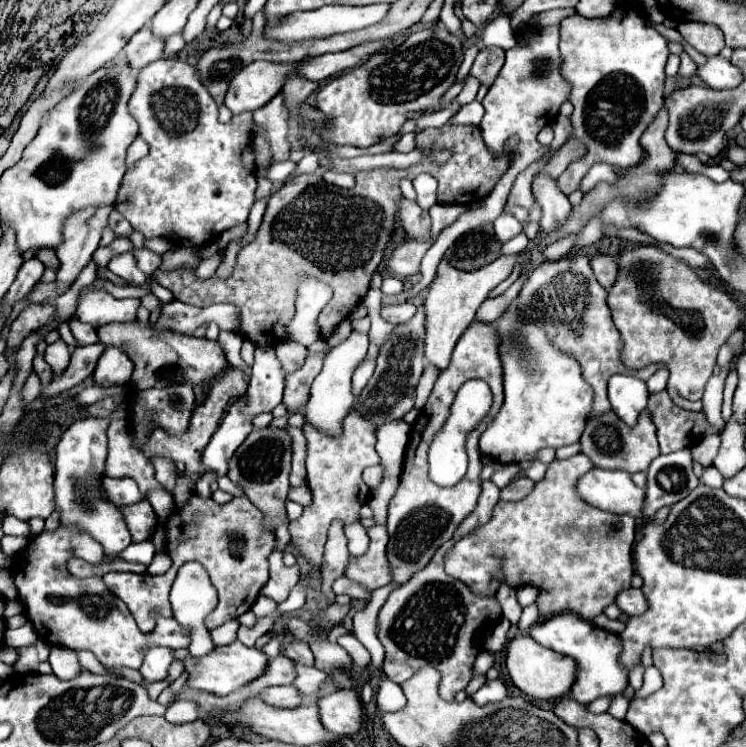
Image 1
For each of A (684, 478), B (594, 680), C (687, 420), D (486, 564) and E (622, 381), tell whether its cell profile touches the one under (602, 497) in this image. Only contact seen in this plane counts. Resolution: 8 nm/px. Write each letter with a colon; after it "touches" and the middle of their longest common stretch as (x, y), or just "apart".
A: touches (643, 503)
B: apart
C: apart
D: touches (596, 506)
E: apart

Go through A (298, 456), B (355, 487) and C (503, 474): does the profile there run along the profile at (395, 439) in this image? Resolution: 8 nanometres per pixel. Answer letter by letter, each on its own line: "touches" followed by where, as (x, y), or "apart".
A: apart
B: touches (375, 447)
C: apart

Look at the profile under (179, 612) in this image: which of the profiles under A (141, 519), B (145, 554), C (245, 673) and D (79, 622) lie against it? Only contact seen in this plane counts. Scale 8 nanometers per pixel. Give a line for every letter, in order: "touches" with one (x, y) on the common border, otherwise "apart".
A: apart
B: apart
C: touches (203, 655)
D: touches (186, 629)

